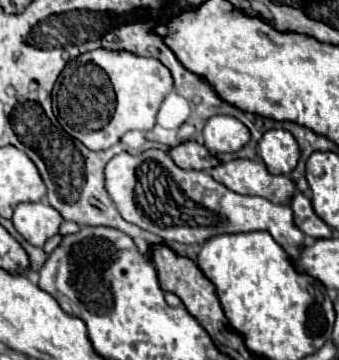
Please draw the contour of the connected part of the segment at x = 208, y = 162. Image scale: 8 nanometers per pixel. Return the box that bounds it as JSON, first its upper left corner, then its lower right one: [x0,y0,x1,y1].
[169,142,219,170]

